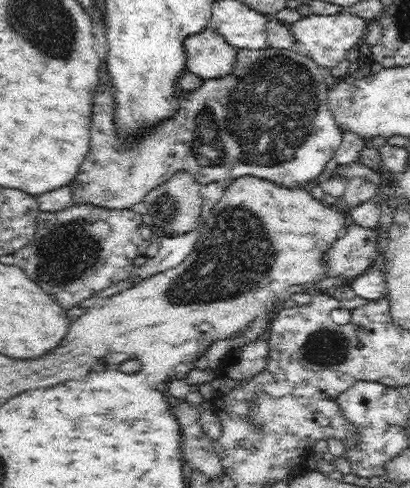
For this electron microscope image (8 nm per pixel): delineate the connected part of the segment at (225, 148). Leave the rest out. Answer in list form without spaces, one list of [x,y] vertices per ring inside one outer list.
[[[236,48],[232,72],[220,78],[203,79],[202,86],[196,90],[181,90],[178,93],[178,110],[172,118],[158,122],[140,136],[120,136],[114,124],[112,81],[106,61],[102,60],[98,68],[100,86],[92,110],[90,152],[70,185],[74,191],[74,203],[106,209],[132,209],[135,204],[143,202],[148,193],[181,171],[190,173],[202,185],[255,176],[286,188],[301,188],[323,173],[342,142],[342,131],[327,101],[328,87],[323,74],[324,70],[309,55],[296,56],[296,52],[286,48]]]

